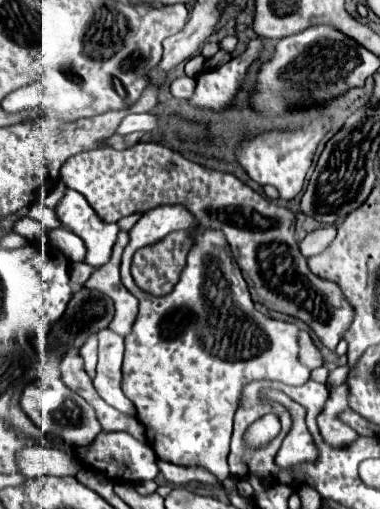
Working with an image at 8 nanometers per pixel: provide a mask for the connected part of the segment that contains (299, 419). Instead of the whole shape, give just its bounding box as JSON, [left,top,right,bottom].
[261,389,317,468]

